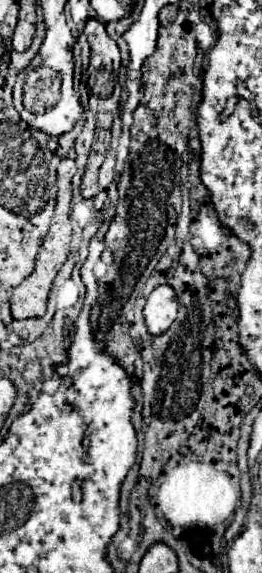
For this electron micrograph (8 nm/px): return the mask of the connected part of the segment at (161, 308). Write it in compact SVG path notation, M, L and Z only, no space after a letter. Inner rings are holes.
M158 285L148 295L148 301L144 307L148 331L154 335L164 333L164 329L168 329L176 319L176 313L178 313L178 301L176 301L174 289L170 285Z

